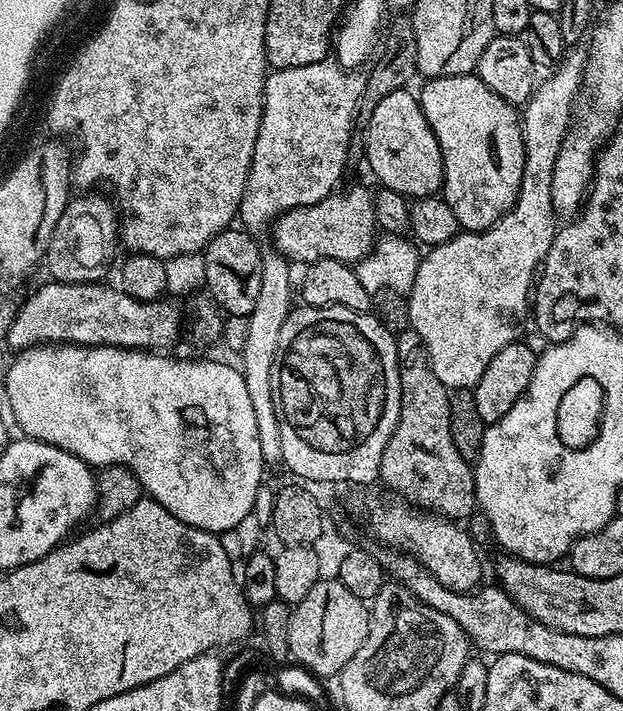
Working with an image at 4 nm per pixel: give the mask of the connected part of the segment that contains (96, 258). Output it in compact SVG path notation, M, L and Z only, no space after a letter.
M88 190L84 196L73 195L68 205L62 210L62 218L58 218L58 226L54 226L54 234L50 234L48 249L44 251L42 268L49 272L51 279L58 284L95 284L105 279L108 263L116 256L116 248L120 244L120 218L118 209L107 195L99 196L96 190Z

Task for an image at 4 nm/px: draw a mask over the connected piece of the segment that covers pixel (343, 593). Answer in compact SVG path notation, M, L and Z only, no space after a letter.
M322 578L310 586L310 594L291 609L287 655L293 656L299 667L308 669L314 676L339 677L346 662L366 640L370 616L367 603L355 598L339 578Z

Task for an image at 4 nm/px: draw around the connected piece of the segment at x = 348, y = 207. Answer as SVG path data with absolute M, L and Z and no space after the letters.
M352 184L345 192L340 191L310 206L290 210L271 225L272 244L286 259L307 266L319 260L355 262L371 252L378 239L373 189Z

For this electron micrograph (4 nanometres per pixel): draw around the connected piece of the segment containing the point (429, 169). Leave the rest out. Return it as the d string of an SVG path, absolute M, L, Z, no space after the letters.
M407 87L394 90L394 94L386 94L377 104L371 105L372 113L368 116L368 125L364 128L364 156L368 159L368 168L381 180L380 184L390 191L407 198L435 196L444 186L444 167L442 166L442 150L438 146L438 138L434 138L434 130L430 130L430 122L426 122L426 114L422 114L417 93Z

